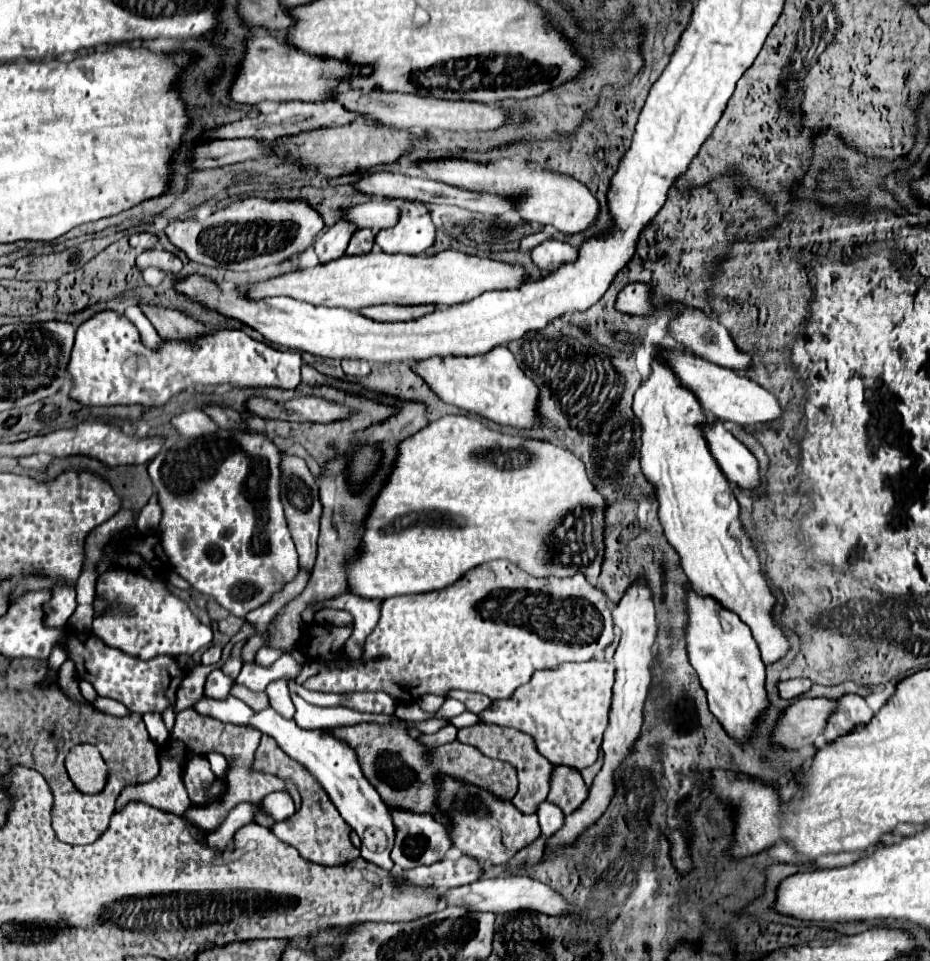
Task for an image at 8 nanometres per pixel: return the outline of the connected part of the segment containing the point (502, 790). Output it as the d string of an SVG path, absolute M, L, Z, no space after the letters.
M358 723L352 727L330 729L336 739L348 743L358 757L360 769L370 785L384 797L384 803L392 809L404 809L414 813L428 813L442 825L450 823L442 811L438 811L438 775L450 775L458 781L466 781L484 791L490 791L496 799L512 799L518 789L516 771L510 763L484 757L476 747L464 743L446 743L442 747L426 747L408 735L406 725L378 725Z

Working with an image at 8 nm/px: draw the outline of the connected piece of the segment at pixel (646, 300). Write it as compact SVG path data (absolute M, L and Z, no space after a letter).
M628 283L620 291L616 307L622 313L630 313L630 315L652 315L654 313L650 291L646 291L642 283Z

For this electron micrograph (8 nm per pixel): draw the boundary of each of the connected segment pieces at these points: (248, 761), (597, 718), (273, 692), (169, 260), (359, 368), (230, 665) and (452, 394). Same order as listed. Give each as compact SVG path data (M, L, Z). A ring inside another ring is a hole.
M184 709L184 711L180 711L180 713L178 713L178 715L176 715L176 723L174 723L174 727L172 727L172 731L170 731L170 735L168 735L168 741L166 741L166 743L164 743L164 745L162 745L162 747L160 747L160 751L158 751L158 761L160 761L160 773L158 773L158 777L154 777L154 779L152 779L152 781L150 781L150 783L134 783L134 785L126 785L126 787L124 787L124 789L122 789L122 791L120 791L120 795L118 795L118 799L116 799L116 811L120 811L120 809L122 809L122 807L126 807L126 805L128 805L128 803L130 803L130 801L132 801L132 803L146 803L146 805L150 805L150 807L154 807L154 809L160 809L160 811L166 811L166 813L172 813L172 815L180 815L180 813L184 813L184 811L185 811L184 817L186 817L186 819L188 819L192 825L196 826L197 828L201 829L204 832L206 831L206 832L212 833L212 832L216 831L221 826L221 824L226 819L226 817L228 816L228 814L231 810L231 808L222 808L222 807L236 807L236 805L238 805L238 803L252 803L252 804L258 805L259 803L262 803L262 799L264 799L264 797L266 797L266 795L268 795L268 793L274 793L274 791L286 791L286 783L284 783L284 781L282 781L282 779L280 779L280 777L276 777L276 775L268 775L268 773L262 773L262 771L254 771L254 767L252 767L252 763L254 763L254 751L256 751L256 747L258 747L258 743L260 743L260 737L262 737L262 733L260 733L260 731L258 731L258 729L254 729L254 727L252 727L252 725L232 725L232 723L222 723L222 721L218 721L218 719L214 719L214 717L210 717L210 715L200 715L200 713L198 713L198 711L194 711L194 709ZM208 753L220 753L220 755L224 755L224 757L226 757L226 761L228 761L228 775L227 775L227 779L226 779L227 790L225 792L225 795L219 802L220 804L215 803L209 807L198 807L198 808L197 808L197 806L193 806L191 808L190 805L188 805L188 795L186 795L186 787L184 787L184 781L182 781L182 773L184 773L184 767L186 767L186 763L188 763L188 761L190 761L190 759L192 759L192 757L196 757L196 755L202 755L202 757L206 757L206 755L208 755Z
M605 652L602 656L594 656L590 663L564 663L554 671L538 671L532 675L530 683L518 687L510 699L494 701L494 707L480 713L484 723L494 723L502 727L514 727L522 733L534 737L538 751L552 763L552 765L568 765L574 769L590 767L600 753L602 735L608 727L608 715L612 705L612 685L614 685L614 660L606 660Z
M282 677L282 679L276 679L274 683L270 683L270 687L266 687L266 693L270 697L270 707L288 719L292 719L294 711L296 711L294 703L290 701L290 693L288 693L290 681L292 681L292 677Z
M150 249L150 251L144 251L138 255L138 267L140 271L144 271L146 267L156 267L156 269L162 269L162 271L170 271L170 273L178 273L182 269L182 261L172 255L170 251L164 251L164 249Z
M342 359L342 369L348 377L366 377L370 373L370 363L364 359Z
M230 655L221 667L221 670L225 675L235 680L241 671L242 665L243 663L240 659Z
M496 345L492 351L474 357L430 357L414 361L414 365L410 367L416 375L426 379L428 387L438 393L440 399L446 403L482 415L500 425L510 425L518 429L530 429L538 425L538 387L524 375L514 355L504 345Z

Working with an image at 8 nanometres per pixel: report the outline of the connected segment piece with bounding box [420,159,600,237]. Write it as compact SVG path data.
M442 159L442 161L426 161L420 165L424 175L434 181L450 183L456 187L466 187L478 193L502 193L502 195L522 195L522 203L518 203L518 213L524 221L536 221L540 225L552 225L566 237L582 233L590 229L600 213L598 199L588 191L586 185L552 171L536 171L530 169L526 161L514 159L498 159L494 163L474 163L462 159Z

